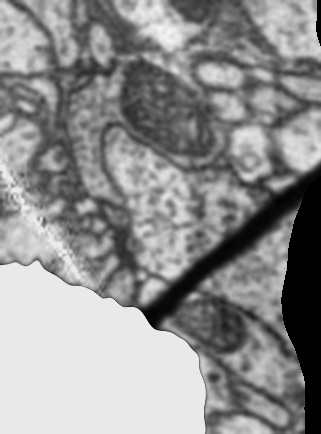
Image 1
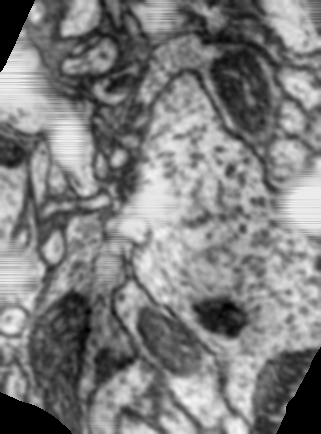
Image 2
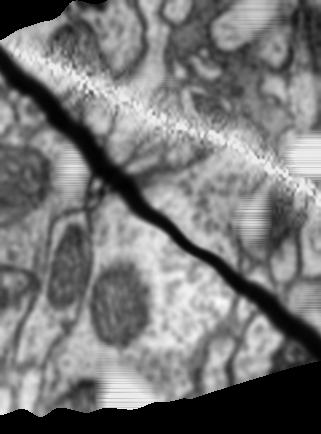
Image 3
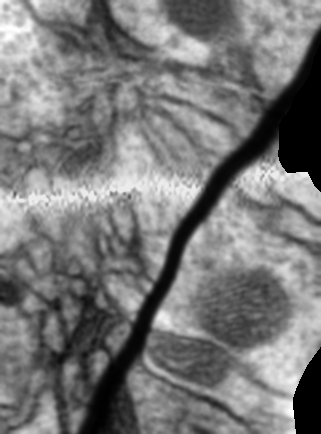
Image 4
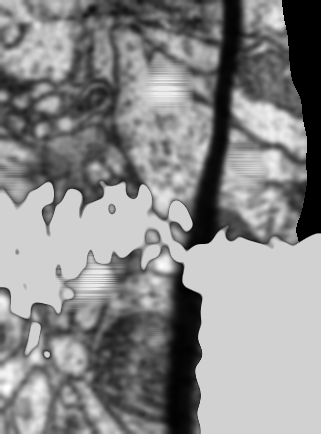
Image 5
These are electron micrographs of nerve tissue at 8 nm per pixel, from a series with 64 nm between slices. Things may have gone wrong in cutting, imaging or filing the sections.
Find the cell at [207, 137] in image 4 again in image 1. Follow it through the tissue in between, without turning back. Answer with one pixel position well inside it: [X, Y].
[230, 107]

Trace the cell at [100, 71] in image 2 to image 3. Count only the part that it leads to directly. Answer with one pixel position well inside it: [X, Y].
[207, 71]

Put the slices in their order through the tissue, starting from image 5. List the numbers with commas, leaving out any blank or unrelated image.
5, 4, 3, 2, 1

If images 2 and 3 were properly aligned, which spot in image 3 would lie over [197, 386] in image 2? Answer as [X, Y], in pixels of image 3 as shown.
[44, 329]

